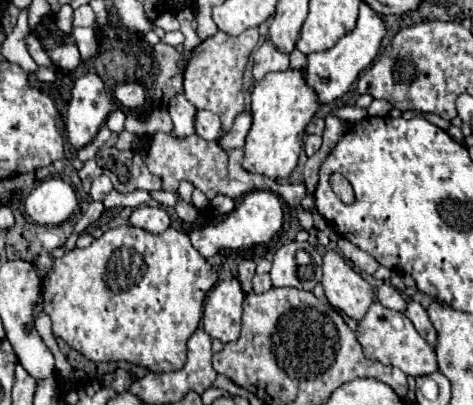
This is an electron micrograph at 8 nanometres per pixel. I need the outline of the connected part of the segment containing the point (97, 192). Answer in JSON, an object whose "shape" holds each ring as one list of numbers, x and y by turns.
{"shape":[[100,176,98,180,94,180,94,184,92,184,92,188,90,188,90,196,92,196,94,200,104,200,104,196,106,196,110,190,112,190,110,178,108,178,108,176]]}

